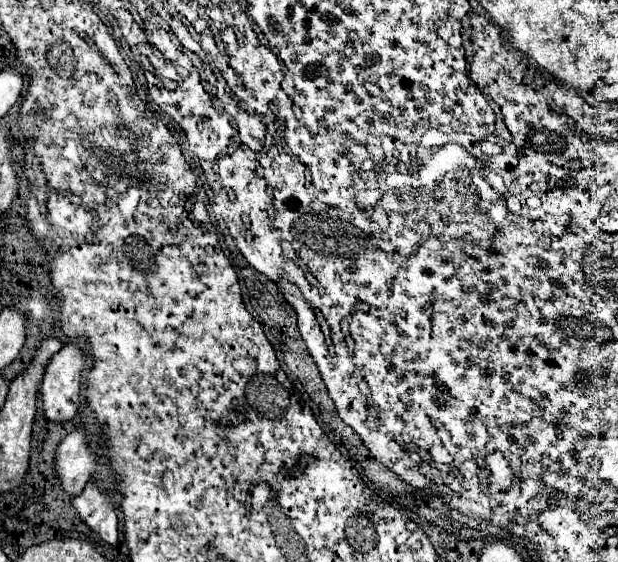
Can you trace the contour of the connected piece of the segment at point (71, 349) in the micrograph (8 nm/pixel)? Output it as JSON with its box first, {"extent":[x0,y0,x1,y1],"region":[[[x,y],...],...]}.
{"extent":[40,345,84,423],"region":[[[64,345],[46,365],[40,385],[44,415],[58,423],[70,421],[80,403],[80,373],[84,355],[76,345]]]}

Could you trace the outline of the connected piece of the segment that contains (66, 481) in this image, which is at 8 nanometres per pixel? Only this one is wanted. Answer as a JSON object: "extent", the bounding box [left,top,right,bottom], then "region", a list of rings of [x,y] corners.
{"extent":[56,431,96,497],"region":[[[84,431],[68,433],[56,449],[56,475],[62,489],[76,497],[82,493],[84,485],[90,481],[96,469],[96,455],[90,451]]]}

